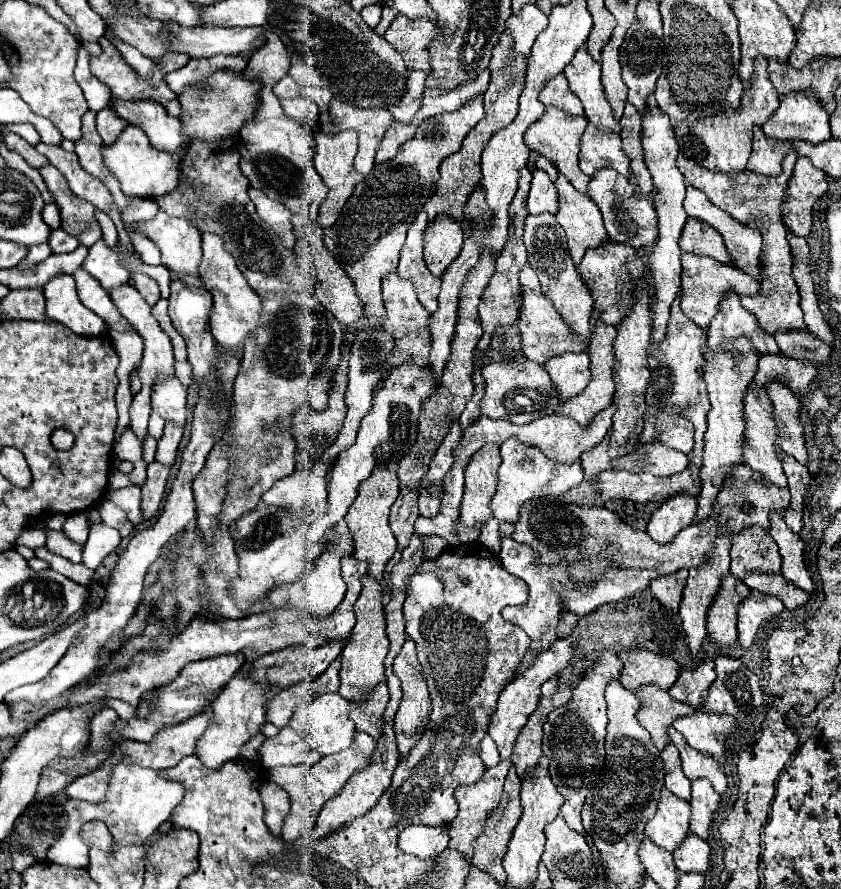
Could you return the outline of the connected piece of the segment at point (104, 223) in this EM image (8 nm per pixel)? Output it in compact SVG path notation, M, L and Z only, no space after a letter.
M99 210L99 212L97 212L97 222L99 222L101 232L103 232L101 238L105 240L105 244L109 244L109 248L113 248L113 234L117 234L113 220L111 220L109 216L105 216L105 214Z

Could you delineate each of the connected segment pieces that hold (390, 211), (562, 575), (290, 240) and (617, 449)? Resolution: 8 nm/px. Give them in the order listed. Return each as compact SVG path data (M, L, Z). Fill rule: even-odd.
M477 96L477 100L473 100L473 104L469 104L469 108L463 108L461 112L445 112L441 116L435 118L427 118L417 126L417 132L411 140L407 140L397 156L393 160L375 164L375 168L371 170L371 174L361 180L355 186L353 196L347 200L339 220L327 228L325 234L325 244L331 250L331 254L335 254L335 258L341 262L341 266L345 268L345 272L353 278L357 294L361 296L361 302L365 304L365 320L355 322L353 326L349 326L349 332L353 332L353 328L367 328L367 326L381 326L383 322L383 298L381 298L381 280L387 276L387 272L393 272L399 264L399 252L403 248L405 236L407 236L407 228L413 224L413 220L417 218L417 212L421 210L421 206L425 206L427 198L433 196L433 188L439 180L439 164L461 150L461 144L465 140L465 136L469 134L469 130L473 130L473 126L483 118L483 98Z
M501 538L499 560L511 574L519 576L529 586L529 602L525 606L521 606L521 608L509 606L509 608L503 608L503 612L501 612L505 620L525 628L525 632L533 640L533 652L529 652L529 656L525 656L525 660L521 660L521 668L525 668L525 664L529 664L529 660L533 660L533 656L537 652L541 652L541 648L547 648L551 642L557 640L555 628L559 622L559 612L563 610L561 608L561 590L565 590L565 588L569 588L569 584L573 584L571 574L569 574L569 562L561 560L557 564L543 564L539 552L535 552L527 544L515 542L513 538Z
M249 188L249 196L253 200L253 204L257 206L257 212L259 216L269 222L269 226L273 228L273 232L277 232L277 236L281 238L281 242L287 246L287 248L293 248L295 246L295 236L293 236L293 226L291 226L291 216L293 212L283 206L281 202L277 200L271 200L267 198L261 190L257 188Z
M637 292L637 304L633 306L633 312L625 322L617 328L617 338L615 338L615 368L613 368L613 380L615 380L615 400L613 404L617 406L615 418L613 418L613 428L609 436L595 448L587 450L581 454L581 464L585 470L585 478L589 482L595 482L597 476L605 470L613 470L611 462L615 458L627 456L637 448L639 434L643 432L643 416L647 412L647 402L645 402L645 388L649 384L649 346L651 346L651 332L649 332L649 292Z

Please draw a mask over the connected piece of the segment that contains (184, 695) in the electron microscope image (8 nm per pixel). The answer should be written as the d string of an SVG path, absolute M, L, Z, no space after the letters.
M229 654L229 656L215 656L213 660L199 660L189 664L189 668L181 670L181 676L177 680L173 680L173 684L163 684L159 686L161 692L157 696L157 704L153 706L153 712L149 716L149 720L117 720L115 728L121 736L129 736L129 740L137 740L137 742L151 742L153 736L157 732L161 732L165 726L173 726L173 724L181 724L185 720L189 720L195 714L201 714L209 708L209 704L217 698L217 694L221 692L223 684L227 684L233 678L233 672L237 672L237 668L241 668L245 660L241 660L241 656L237 654Z

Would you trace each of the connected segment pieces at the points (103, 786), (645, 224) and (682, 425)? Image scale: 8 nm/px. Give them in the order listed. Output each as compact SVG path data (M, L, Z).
M115 748L111 752L111 756L107 758L107 762L93 770L91 774L85 774L81 778L75 778L67 788L65 788L65 794L71 796L71 798L77 798L77 800L87 800L87 802L103 802L105 800L105 794L107 794L107 788L109 788L109 776L111 776L111 768L123 758L123 752L121 748Z
M657 190L649 192L647 196L631 196L625 200L625 208L629 208L629 214L633 220L637 220L637 236L629 242L635 248L649 250L655 246L657 236L659 236L659 226L657 226L657 212L655 212L655 194Z
M661 416L661 444L683 454L693 452L693 424L681 416Z

